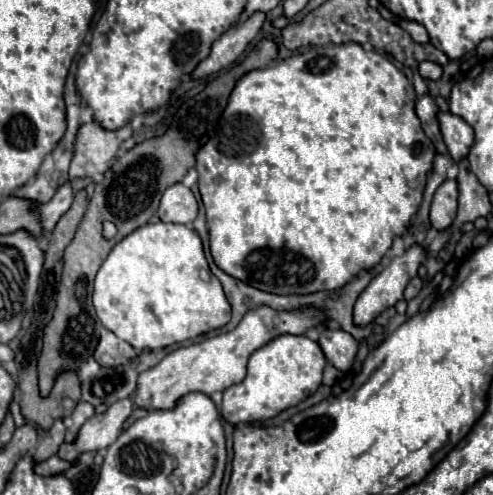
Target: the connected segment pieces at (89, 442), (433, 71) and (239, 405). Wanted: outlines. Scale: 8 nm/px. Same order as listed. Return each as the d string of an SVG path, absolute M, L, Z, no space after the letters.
M121 399L113 403L105 413L87 419L79 429L77 437L71 443L63 443L57 455L63 461L71 463L77 461L87 451L99 451L109 447L119 437L121 425L131 415L131 411L133 411L131 399Z
M423 61L419 65L419 73L425 77L425 79L439 79L441 77L441 67L433 61Z
M281 335L249 357L247 377L239 385L231 385L223 391L221 417L231 423L259 423L277 417L281 411L299 405L321 385L321 373L325 367L325 355L317 341L303 335Z

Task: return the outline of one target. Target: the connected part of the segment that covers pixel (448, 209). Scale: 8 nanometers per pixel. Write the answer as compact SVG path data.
M447 179L441 183L441 187L437 189L433 197L431 213L429 213L433 229L441 231L453 223L455 213L457 213L457 195L459 195L459 189L457 189L455 179Z

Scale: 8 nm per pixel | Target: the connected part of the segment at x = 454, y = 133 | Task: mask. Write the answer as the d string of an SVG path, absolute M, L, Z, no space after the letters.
M443 111L439 113L439 125L451 159L459 163L463 157L469 155L473 147L473 129L461 117Z

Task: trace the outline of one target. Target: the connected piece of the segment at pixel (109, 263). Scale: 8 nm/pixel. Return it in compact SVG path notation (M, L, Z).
M163 223L143 225L119 241L103 261L93 289L99 321L135 349L163 349L229 323L231 305L211 273L197 231Z

